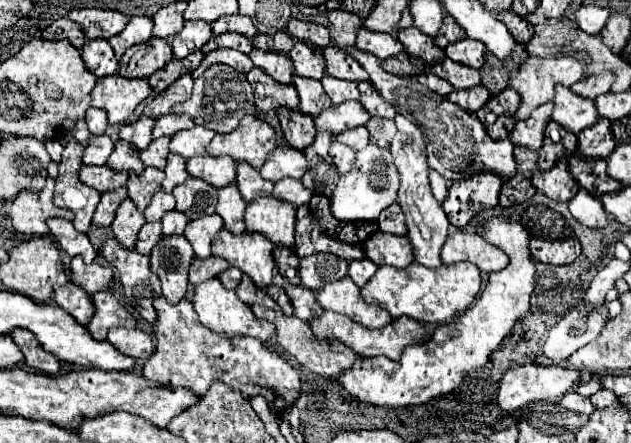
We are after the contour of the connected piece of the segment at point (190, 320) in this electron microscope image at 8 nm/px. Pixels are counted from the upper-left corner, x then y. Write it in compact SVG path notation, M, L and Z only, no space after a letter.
M162 295L154 299L158 319L154 323L156 351L144 363L144 377L166 387L186 387L204 397L212 381L220 379L234 389L240 389L244 397L262 395L274 413L286 411L300 395L298 371L282 359L276 351L270 351L260 339L254 337L224 337L204 327L194 313L190 301L182 299L172 305Z

